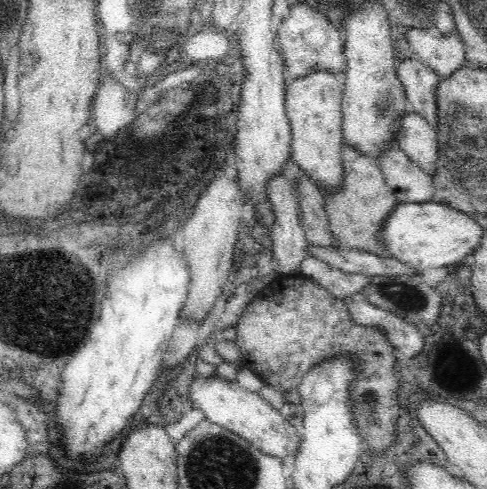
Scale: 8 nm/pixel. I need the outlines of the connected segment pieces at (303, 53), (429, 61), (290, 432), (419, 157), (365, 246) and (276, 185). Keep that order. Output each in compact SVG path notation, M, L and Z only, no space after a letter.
M306 4L290 5L288 18L282 20L281 25L275 31L280 38L285 70L290 76L298 78L326 69L341 79L343 78L346 66L343 53L345 42L343 31L332 25L324 14L312 10Z
M409 28L406 42L415 52L416 58L430 67L441 78L450 76L460 67L470 67L465 57L464 44L458 31L438 34L431 30Z
M216 375L212 377L197 377L190 387L189 399L197 406L206 420L212 424L223 426L240 438L253 444L264 454L278 457L280 460L288 454L296 454L300 441L301 429L289 423L280 411L274 409L266 399L258 393L241 388L238 381L230 381Z
M410 108L399 124L397 144L424 172L431 175L435 173L438 156L436 129Z
M344 142L341 155L343 158L342 186L339 189L330 189L323 194L323 207L327 214L329 229L334 239L342 243L342 247L388 258L390 253L384 247L381 228L385 218L398 204L395 194L387 187L387 182L375 159L363 155L358 149Z
M274 175L267 180L265 194L271 204L274 222L271 224L271 240L273 241L274 268L278 275L292 275L300 272L300 263L308 256L308 241L304 237L301 219L298 217L296 193L290 181L284 175Z

